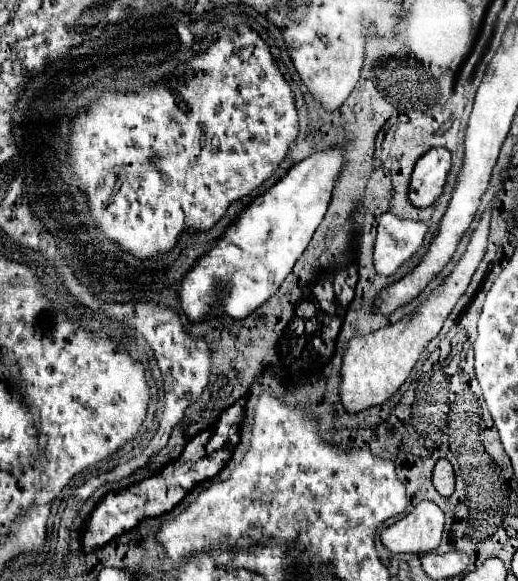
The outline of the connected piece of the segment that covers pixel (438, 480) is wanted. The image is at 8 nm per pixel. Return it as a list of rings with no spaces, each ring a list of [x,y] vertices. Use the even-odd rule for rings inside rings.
[[[440,459],[434,467],[434,475],[432,475],[432,483],[434,483],[434,489],[444,495],[444,497],[450,497],[454,493],[454,469],[452,465],[446,461],[446,459]]]

